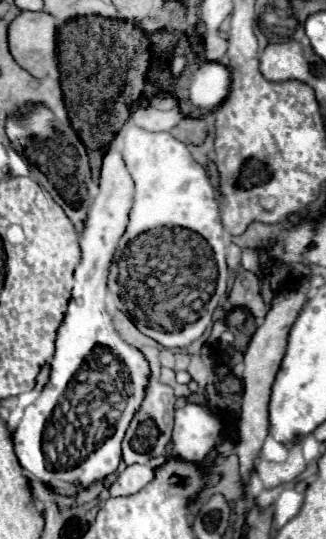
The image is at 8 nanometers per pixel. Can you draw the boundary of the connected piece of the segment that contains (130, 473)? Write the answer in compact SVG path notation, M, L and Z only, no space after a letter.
M138 463L136 465L130 465L112 483L110 493L112 493L112 497L118 497L118 495L134 495L144 485L148 485L152 481L152 477L154 477L154 467L150 467L150 465L138 465Z

